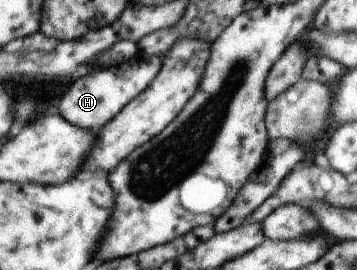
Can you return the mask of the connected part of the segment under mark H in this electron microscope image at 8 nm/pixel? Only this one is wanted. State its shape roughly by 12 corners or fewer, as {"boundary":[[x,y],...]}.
{"boundary":[[139,52],[76,75],[58,114],[86,131],[100,127],[160,71]]}

